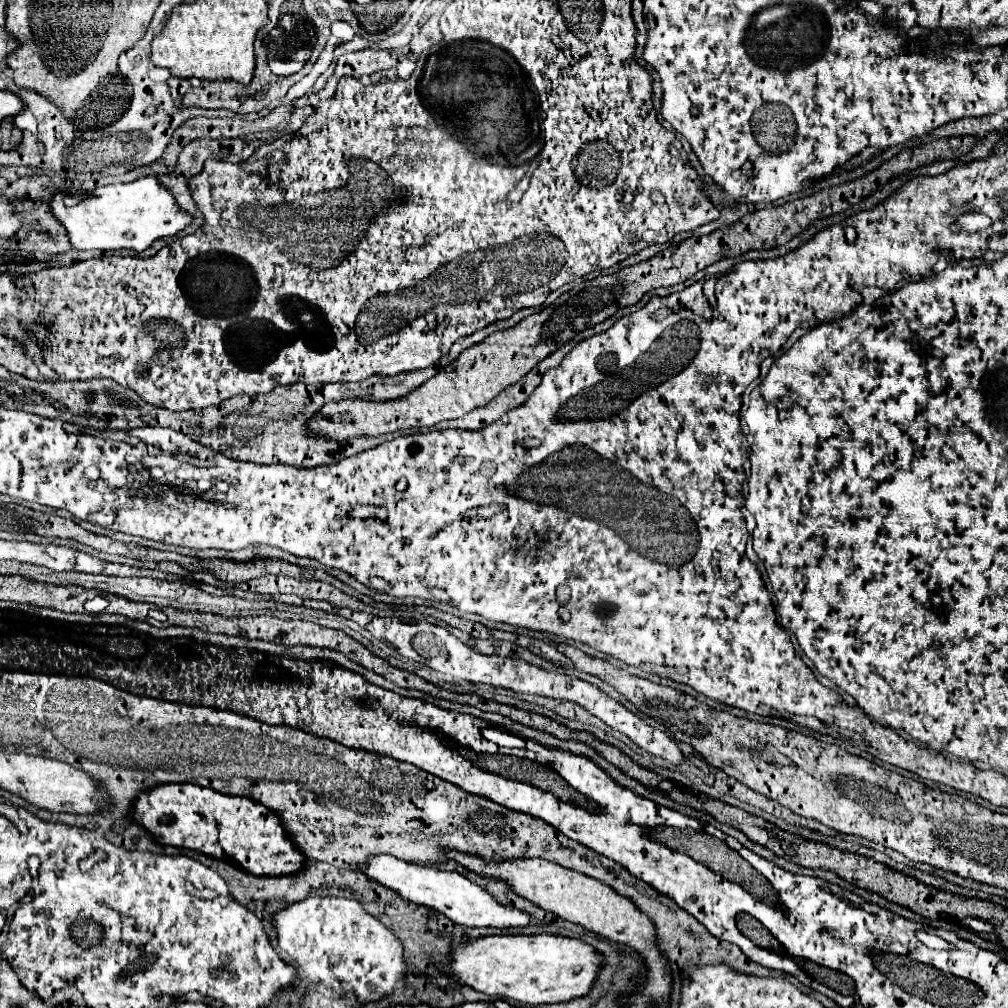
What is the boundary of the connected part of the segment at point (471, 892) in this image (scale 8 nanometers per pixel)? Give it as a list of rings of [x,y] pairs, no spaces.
[[[374,856],[368,860],[364,868],[360,868],[368,878],[400,892],[404,900],[412,900],[414,904],[424,904],[444,916],[448,916],[452,922],[460,926],[492,926],[492,928],[516,928],[516,926],[528,926],[532,924],[532,916],[524,910],[518,910],[514,906],[506,906],[498,902],[488,890],[484,890],[480,884],[468,880],[466,876],[458,874],[456,870],[438,870],[428,868],[420,864],[408,864],[402,860],[396,860],[394,856]]]

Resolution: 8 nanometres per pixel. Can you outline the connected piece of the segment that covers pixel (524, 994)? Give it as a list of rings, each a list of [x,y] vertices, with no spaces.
[[[536,934],[536,936],[486,936],[478,940],[466,940],[466,944],[452,948],[452,962],[444,970],[458,978],[458,984],[468,984],[478,992],[490,994],[490,996],[502,996],[524,1004],[556,1004],[556,1002],[570,1002],[574,998],[586,996],[604,964],[604,956],[598,954],[590,944],[576,940],[576,938],[564,938],[564,936],[550,936],[550,934]]]

